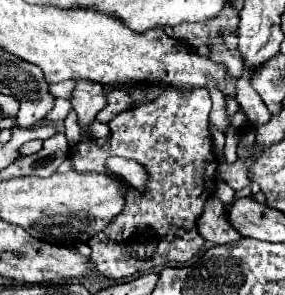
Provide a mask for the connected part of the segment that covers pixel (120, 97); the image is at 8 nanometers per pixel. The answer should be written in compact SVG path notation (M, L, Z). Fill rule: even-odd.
M117 88L117 90L111 90L107 94L107 106L97 114L97 120L99 122L109 122L113 120L115 114L121 114L125 110L133 108L133 100L131 100L131 94L125 90L125 88Z

